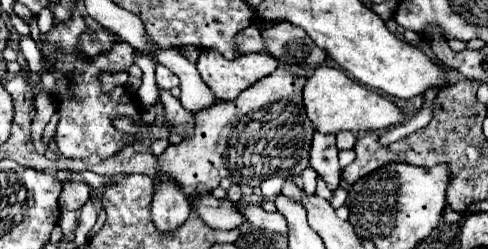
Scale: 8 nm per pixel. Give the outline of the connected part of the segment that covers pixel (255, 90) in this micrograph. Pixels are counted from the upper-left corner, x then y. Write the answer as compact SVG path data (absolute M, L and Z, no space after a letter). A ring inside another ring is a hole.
M274 70L270 76L240 92L236 100L218 100L212 108L194 112L194 134L180 144L172 144L160 156L160 172L170 174L184 188L186 196L206 194L216 188L222 178L254 188L270 176L300 176L308 166L314 132L304 112L304 84L304 78L286 70Z

